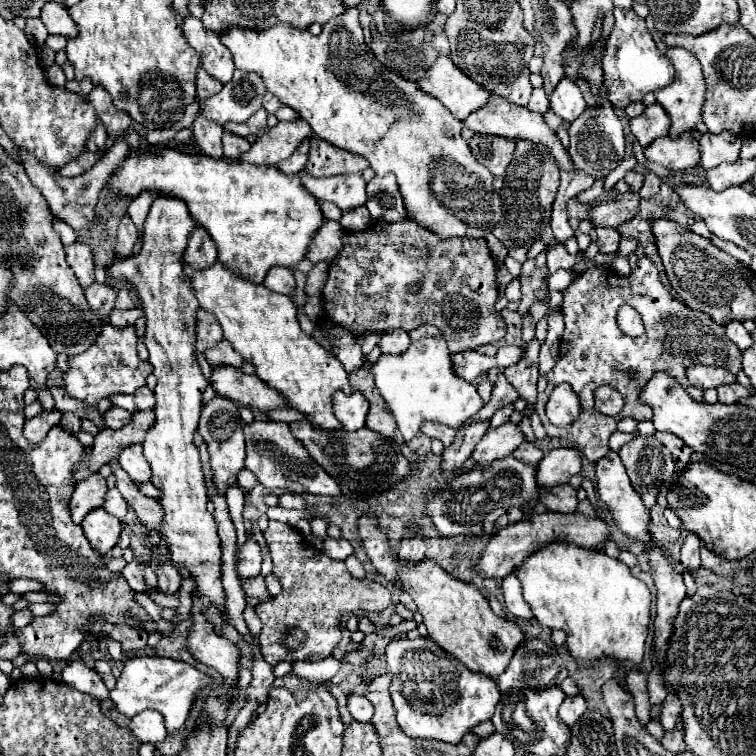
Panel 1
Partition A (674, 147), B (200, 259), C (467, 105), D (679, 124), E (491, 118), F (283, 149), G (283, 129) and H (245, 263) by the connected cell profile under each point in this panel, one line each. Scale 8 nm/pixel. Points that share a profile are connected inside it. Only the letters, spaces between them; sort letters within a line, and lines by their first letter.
A
B
C
D
E
F G
H

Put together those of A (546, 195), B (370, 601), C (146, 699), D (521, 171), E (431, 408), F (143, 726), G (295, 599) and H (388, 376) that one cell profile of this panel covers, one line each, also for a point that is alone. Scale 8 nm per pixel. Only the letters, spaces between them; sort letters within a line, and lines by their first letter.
A D
B G
C
E H
F

